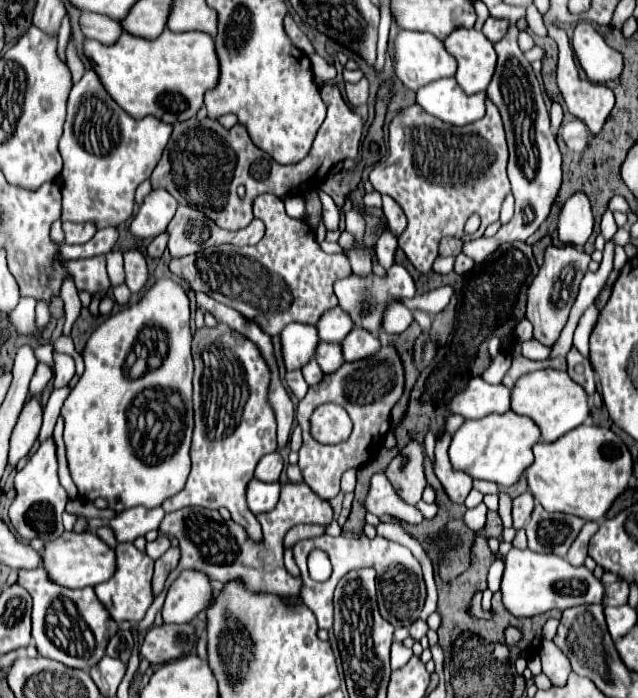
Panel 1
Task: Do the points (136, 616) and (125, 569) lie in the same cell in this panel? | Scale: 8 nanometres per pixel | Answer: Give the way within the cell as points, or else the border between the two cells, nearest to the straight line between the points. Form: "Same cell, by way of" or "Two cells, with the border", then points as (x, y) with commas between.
Same cell, by way of (136, 607)

